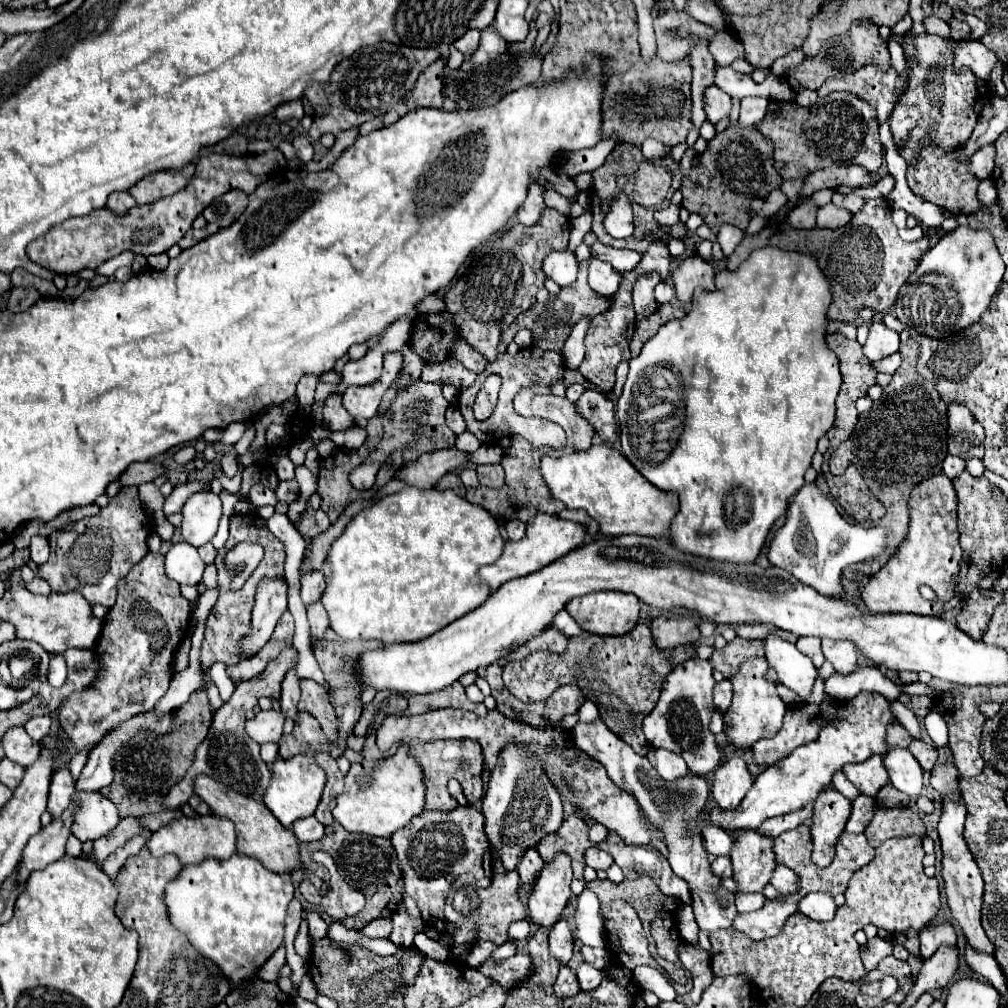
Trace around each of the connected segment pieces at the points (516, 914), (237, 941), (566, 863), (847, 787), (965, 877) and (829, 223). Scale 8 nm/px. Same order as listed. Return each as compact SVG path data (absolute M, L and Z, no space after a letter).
M465 873L464 876L460 876L455 879L454 889L450 891L446 899L446 905L444 908L444 914L446 919L452 923L452 925L458 925L458 933L452 933L452 943L458 947L458 945L464 945L464 943L470 943L470 945L476 945L478 941L492 941L494 945L504 945L508 941L514 941L508 937L508 927L512 921L518 921L518 919L526 919L526 907L520 903L518 899L518 873L508 873L506 877L496 877L492 879L490 887L486 889L478 889L478 897L480 897L480 909L476 913L472 913L470 917L464 917L460 915L456 909L454 909L453 898L456 888L465 887L467 881L465 880L469 876L469 873Z
M232 855L230 859L208 857L202 865L182 867L178 877L166 885L166 905L174 927L184 931L198 953L212 959L234 987L242 987L248 977L256 975L258 967L282 945L284 917L288 903L294 897L294 885L280 875L270 873L258 859L246 855Z
M560 853L550 865L544 865L528 901L528 911L536 925L550 929L560 919L572 895L570 881L572 869L570 857L566 857L566 853Z
M838 771L838 773L834 773L834 777L832 777L832 785L834 785L834 789L838 789L844 797L850 797L850 799L856 799L860 793L858 793L858 789L846 779L846 775L844 775L844 771Z
M944 801L944 809L940 815L940 823L938 823L938 835L940 835L940 843L942 843L942 877L944 877L944 885L946 885L946 897L948 897L948 907L952 917L956 917L956 921L960 923L970 947L978 953L988 953L994 955L994 945L990 943L990 939L986 937L982 925L980 925L980 907L982 907L982 891L984 891L984 881L982 881L982 873L972 857L972 853L966 847L966 841L962 837L964 831L964 819L966 819L966 807L964 801Z
M832 203L818 209L818 227L838 229L838 227L844 227L850 219L852 219L850 211L842 209L842 207L836 207Z

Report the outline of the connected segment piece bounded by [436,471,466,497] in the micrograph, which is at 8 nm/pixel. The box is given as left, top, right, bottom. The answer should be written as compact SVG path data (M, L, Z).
M450 471L450 473L446 473L440 481L438 481L438 485L436 485L438 489L452 489L452 491L456 491L458 495L466 495L466 489L464 489L464 485L462 485L462 481L460 481L460 477L454 473L454 471Z

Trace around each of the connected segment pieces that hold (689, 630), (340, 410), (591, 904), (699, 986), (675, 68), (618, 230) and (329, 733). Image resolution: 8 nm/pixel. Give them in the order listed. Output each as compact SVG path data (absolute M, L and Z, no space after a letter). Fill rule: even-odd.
M660 615L652 619L652 637L658 649L670 649L676 645L696 643L700 631L690 617L668 617Z
M332 393L326 403L324 403L324 425L328 429L334 431L344 431L348 429L350 423L350 413L346 413L344 405L342 405L342 395L340 393Z
M584 889L578 897L578 909L576 909L576 937L580 939L580 943L590 945L590 947L604 947L604 925L602 925L602 917L598 915L598 897L594 895L594 891Z
M678 943L678 959L684 965L684 969L688 969L692 973L692 991L688 995L684 995L686 1005L692 1007L700 1001L702 991L712 983L714 975L710 971L710 955L708 951L704 951L700 945L692 945L692 943Z
M650 59L650 61L636 61L634 67L622 75L610 75L604 81L604 97L602 97L602 139L608 139L612 135L618 137L618 141L626 141L626 143L634 143L634 145L642 145L644 139L652 137L664 145L674 147L676 143L686 139L686 133L690 131L690 109L692 107L682 107L684 99L690 97L682 97L682 81L684 87L690 85L690 65L688 59L682 61L674 61L674 63L664 63L660 59Z
M620 193L620 197L612 201L612 205L604 217L604 229L614 238L633 234L632 207L630 207L630 201L624 193Z
M302 679L300 681L300 703L298 703L298 711L306 711L310 715L314 715L320 725L322 725L322 731L326 733L326 737L330 741L334 741L338 737L336 733L336 713L334 713L334 707L330 705L328 701L328 693L322 685L318 685L316 681L312 679Z

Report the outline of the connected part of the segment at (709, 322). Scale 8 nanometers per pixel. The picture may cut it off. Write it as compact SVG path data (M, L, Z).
M764 247L750 253L750 257L736 271L716 273L716 291L694 291L692 309L682 319L674 319L658 329L658 333L648 339L638 357L628 361L630 373L624 391L616 403L616 417L620 423L620 443L628 461L658 489L676 491L680 497L680 513L672 521L670 541L686 551L708 559L730 561L730 563L750 563L758 557L764 539L772 523L786 511L786 499L794 495L804 485L804 473L812 465L812 455L820 437L828 433L834 425L834 401L838 397L842 375L838 369L836 353L826 345L826 309L832 303L830 281L816 263L816 257L808 253L786 253L778 247Z

